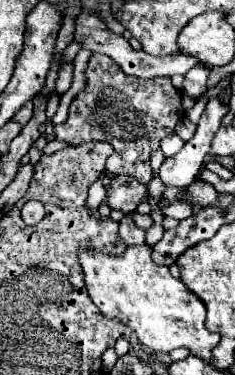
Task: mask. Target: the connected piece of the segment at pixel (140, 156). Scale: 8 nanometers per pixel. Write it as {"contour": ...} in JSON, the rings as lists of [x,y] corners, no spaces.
{"contour":[[[91,54],[85,70],[85,88],[73,98],[69,106],[69,118],[55,126],[57,140],[69,144],[83,144],[91,140],[109,142],[113,154],[107,158],[109,174],[127,174],[143,184],[149,184],[153,170],[149,166],[149,154],[159,148],[159,142],[173,134],[175,124],[185,116],[181,106],[181,92],[169,78],[141,80],[127,76],[109,56]]]}

